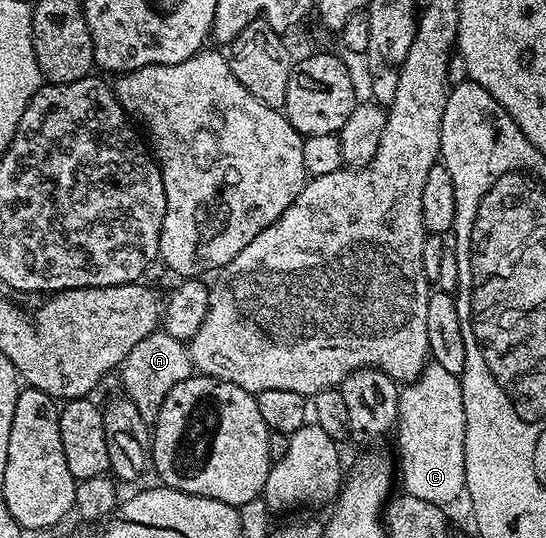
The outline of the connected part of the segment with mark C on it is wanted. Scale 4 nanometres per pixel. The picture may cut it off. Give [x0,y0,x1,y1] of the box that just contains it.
[395,362,465,507]

